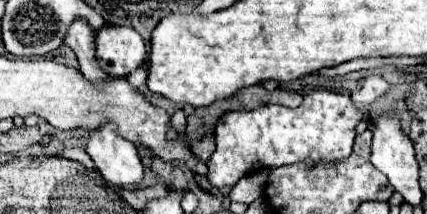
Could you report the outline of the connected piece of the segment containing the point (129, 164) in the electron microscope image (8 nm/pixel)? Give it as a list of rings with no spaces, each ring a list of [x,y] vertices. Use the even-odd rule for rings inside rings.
[[[113,122],[89,130],[85,152],[107,182],[115,186],[137,184],[143,178],[143,164],[137,156],[137,148],[115,130],[117,126],[113,126]]]

